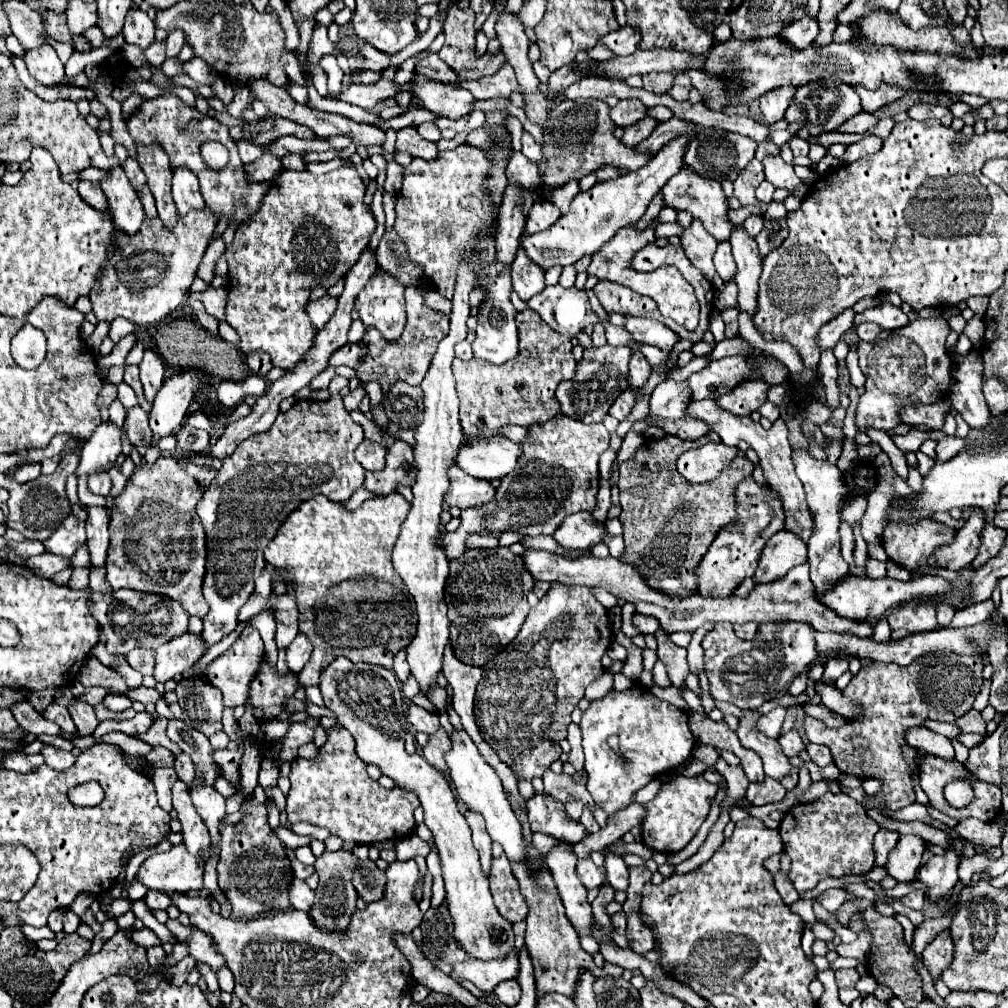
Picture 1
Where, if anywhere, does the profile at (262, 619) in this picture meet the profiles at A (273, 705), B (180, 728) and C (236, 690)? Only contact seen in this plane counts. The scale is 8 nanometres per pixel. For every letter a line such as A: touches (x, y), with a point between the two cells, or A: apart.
A: touches (270, 664)
B: apart
C: touches (262, 641)

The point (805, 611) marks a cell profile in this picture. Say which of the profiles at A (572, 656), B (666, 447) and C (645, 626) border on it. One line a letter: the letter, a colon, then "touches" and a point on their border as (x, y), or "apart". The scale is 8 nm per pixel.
A: touches (571, 583)
B: touches (650, 584)
C: touches (650, 615)

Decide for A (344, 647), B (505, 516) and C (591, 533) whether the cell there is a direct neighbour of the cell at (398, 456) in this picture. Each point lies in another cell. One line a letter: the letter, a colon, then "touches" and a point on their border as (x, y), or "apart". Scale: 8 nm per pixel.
A: touches (384, 495)
B: apart
C: apart

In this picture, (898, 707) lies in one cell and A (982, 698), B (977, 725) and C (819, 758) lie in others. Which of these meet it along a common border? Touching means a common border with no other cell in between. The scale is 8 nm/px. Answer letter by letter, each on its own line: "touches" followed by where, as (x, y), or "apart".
A: touches (977, 693)
B: touches (962, 714)
C: touches (826, 747)

